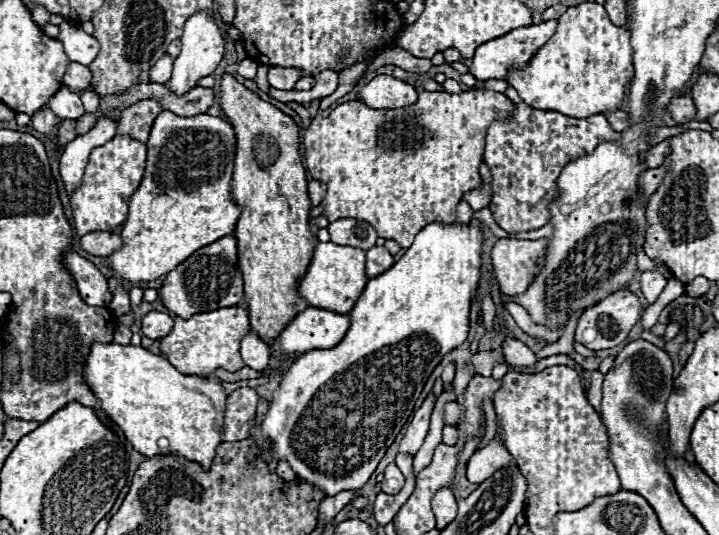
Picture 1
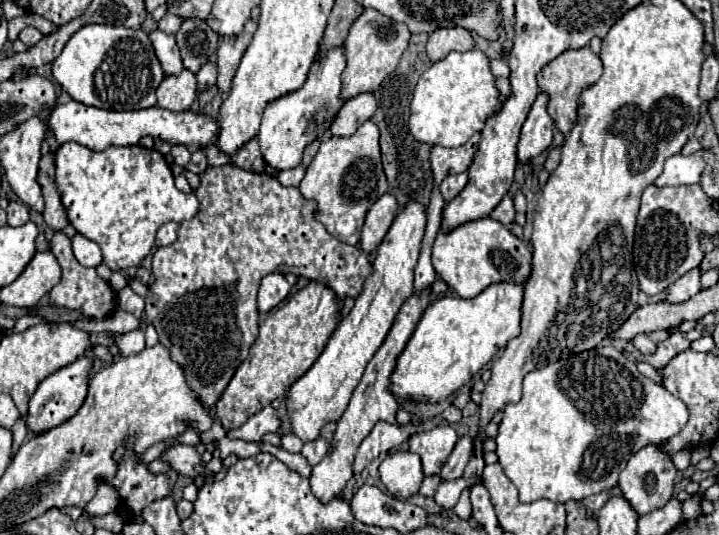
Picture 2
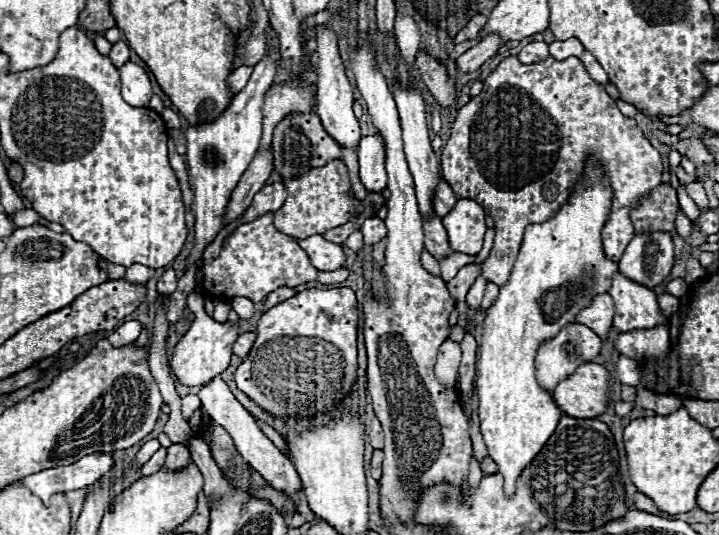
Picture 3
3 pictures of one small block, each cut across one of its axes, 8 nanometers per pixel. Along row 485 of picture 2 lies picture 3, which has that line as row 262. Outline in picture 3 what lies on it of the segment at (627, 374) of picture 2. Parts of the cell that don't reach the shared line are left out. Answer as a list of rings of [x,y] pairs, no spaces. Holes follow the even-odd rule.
[[[588,158],[584,166],[584,174],[580,176],[566,204],[546,222],[526,226],[524,240],[518,250],[518,258],[514,262],[510,278],[506,280],[506,284],[500,286],[500,294],[496,296],[494,304],[486,310],[482,340],[480,340],[478,358],[476,358],[480,432],[486,442],[490,458],[498,464],[498,472],[504,476],[504,492],[508,496],[514,494],[516,478],[542,450],[542,446],[552,436],[562,416],[562,410],[554,404],[550,394],[536,384],[534,356],[544,340],[552,340],[552,336],[560,334],[562,328],[576,322],[580,308],[586,308],[588,304],[592,304],[594,296],[606,294],[612,284],[612,276],[618,272],[618,264],[604,256],[604,244],[602,244],[602,228],[608,222],[612,200],[614,200],[614,190],[610,188],[604,176],[602,164],[594,158]]]

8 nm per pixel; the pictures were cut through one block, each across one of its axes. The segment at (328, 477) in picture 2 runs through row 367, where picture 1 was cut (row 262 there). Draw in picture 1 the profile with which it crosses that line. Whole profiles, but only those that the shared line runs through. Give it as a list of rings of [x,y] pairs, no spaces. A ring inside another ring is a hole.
[[[374,246],[366,252],[366,274],[372,276],[380,276],[384,274],[388,268],[392,268],[394,264],[394,256],[384,248],[384,246]]]

